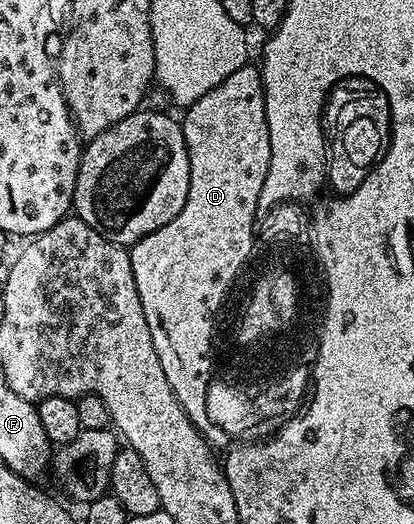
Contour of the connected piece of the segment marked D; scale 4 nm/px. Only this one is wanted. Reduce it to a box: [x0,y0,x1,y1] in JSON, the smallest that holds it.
[129,63,272,431]

